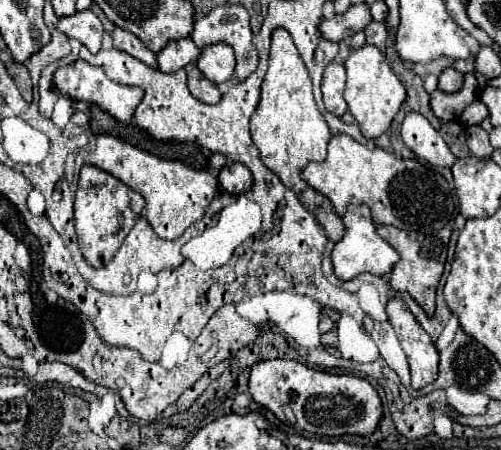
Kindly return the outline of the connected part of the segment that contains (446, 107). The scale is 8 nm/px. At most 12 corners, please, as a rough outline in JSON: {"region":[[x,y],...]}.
{"region":[[469,73],[457,93],[431,93],[437,119],[453,121],[479,95]]}

